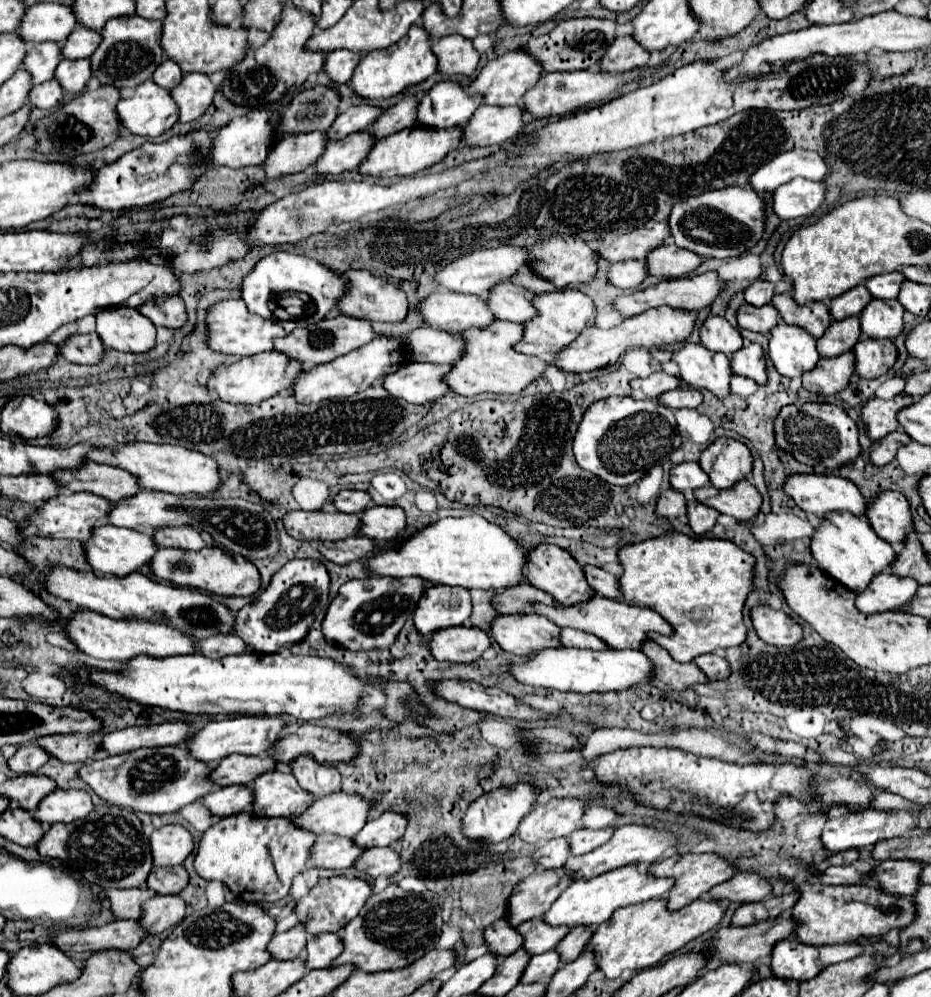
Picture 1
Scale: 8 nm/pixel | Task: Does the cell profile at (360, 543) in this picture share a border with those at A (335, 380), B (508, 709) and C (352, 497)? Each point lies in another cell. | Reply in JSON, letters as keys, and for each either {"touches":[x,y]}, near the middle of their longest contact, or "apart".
{"A":"apart","B":"apart","C":"apart"}

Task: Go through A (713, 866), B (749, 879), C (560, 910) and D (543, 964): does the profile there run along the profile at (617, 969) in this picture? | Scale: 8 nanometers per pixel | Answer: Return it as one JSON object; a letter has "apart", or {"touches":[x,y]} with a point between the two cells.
{"A":{"touches":[684,906]},"B":{"touches":[717,899]},"C":{"touches":[626,906]},"D":"apart"}

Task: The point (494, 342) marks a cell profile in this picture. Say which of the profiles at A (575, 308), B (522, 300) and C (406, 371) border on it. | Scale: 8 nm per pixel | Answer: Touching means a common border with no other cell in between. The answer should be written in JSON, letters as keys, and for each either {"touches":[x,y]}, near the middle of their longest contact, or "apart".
{"A":{"touches":[518,341]},"B":{"touches":[508,320]},"C":{"touches":[443,381]}}

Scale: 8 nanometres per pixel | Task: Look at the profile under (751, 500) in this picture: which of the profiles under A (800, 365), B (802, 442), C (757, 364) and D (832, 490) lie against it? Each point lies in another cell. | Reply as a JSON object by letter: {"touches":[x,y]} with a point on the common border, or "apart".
{"A":"apart","B":"apart","C":"apart","D":"apart"}

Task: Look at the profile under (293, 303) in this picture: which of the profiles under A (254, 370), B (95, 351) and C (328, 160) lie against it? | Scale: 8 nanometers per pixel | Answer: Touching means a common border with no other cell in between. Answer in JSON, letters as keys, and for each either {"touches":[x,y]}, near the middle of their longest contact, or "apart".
{"A":"apart","B":"apart","C":"apart"}

